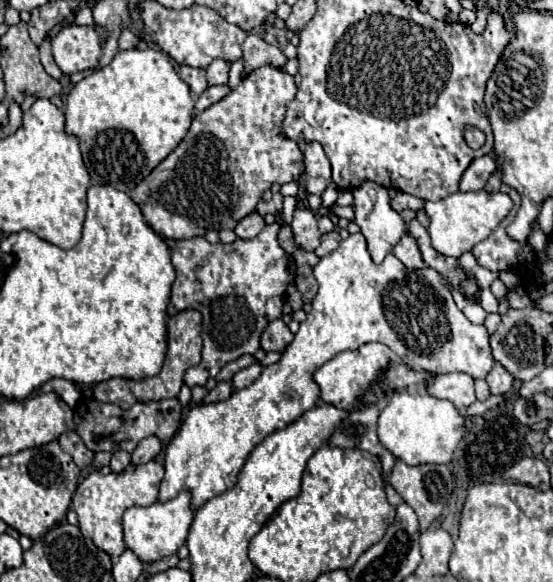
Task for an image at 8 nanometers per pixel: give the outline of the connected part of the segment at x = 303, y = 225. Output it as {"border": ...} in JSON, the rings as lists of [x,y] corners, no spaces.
{"border":[[[296,209],[294,219],[290,223],[294,233],[294,243],[304,251],[314,251],[320,245],[318,219],[310,209]]]}

